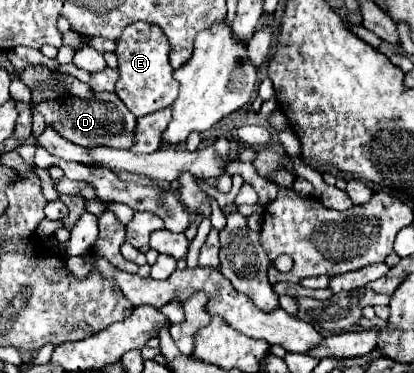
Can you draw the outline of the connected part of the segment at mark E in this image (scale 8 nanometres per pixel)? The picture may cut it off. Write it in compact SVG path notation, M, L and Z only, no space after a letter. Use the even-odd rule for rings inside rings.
M134 22L124 32L122 38L116 44L116 56L118 56L118 70L120 80L116 82L116 94L118 98L132 110L132 114L146 116L150 112L162 110L172 106L172 102L178 96L178 82L174 80L174 68L170 66L170 44L164 32L158 26L152 26L148 22Z

